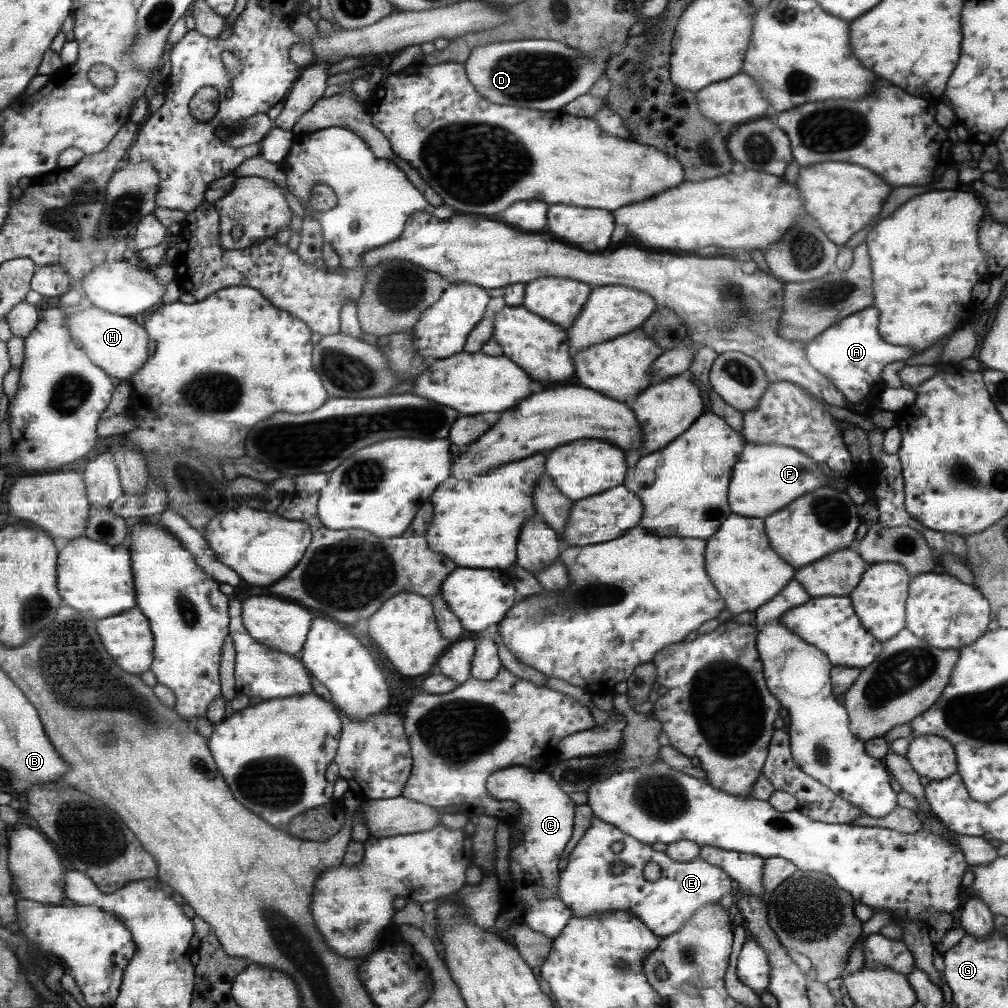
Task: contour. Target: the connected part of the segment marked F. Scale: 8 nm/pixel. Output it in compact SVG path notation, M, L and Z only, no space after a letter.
M746 444L736 465L734 465L733 480L729 486L729 506L734 508L733 514L740 516L764 519L766 516L773 515L774 512L782 510L784 506L789 506L794 500L801 498L802 495L810 494L812 491L827 486L829 480L826 475L816 468L816 464L810 460L799 449L787 447L779 444Z

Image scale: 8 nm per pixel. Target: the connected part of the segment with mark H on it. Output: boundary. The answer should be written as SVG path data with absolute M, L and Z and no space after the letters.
M94 305L88 310L72 313L69 330L76 344L89 353L94 363L122 381L133 378L149 360L149 334L144 326L139 326L130 317L120 316Z

